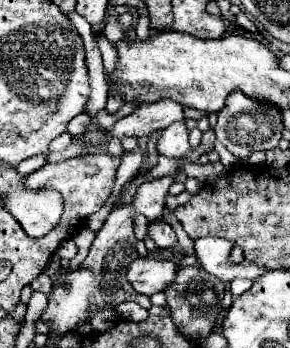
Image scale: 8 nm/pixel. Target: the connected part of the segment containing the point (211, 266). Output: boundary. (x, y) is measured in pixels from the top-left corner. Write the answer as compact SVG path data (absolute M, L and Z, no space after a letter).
M212 236L198 238L194 240L194 252L198 256L198 262L204 266L204 270L218 276L222 282L232 282L236 278L256 280L268 270L258 264L250 264L248 260L242 260L240 264L232 264L230 262L232 244L222 238L212 238Z

